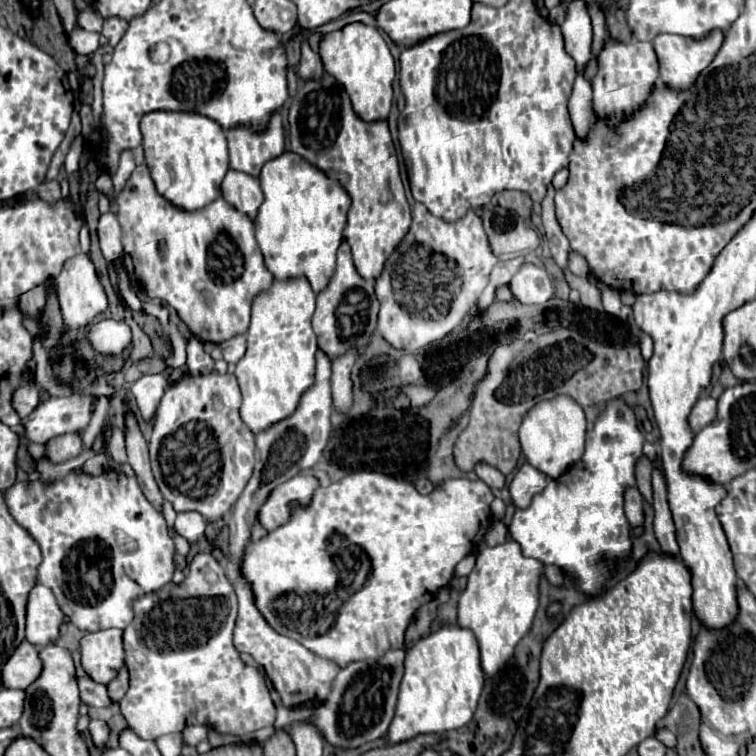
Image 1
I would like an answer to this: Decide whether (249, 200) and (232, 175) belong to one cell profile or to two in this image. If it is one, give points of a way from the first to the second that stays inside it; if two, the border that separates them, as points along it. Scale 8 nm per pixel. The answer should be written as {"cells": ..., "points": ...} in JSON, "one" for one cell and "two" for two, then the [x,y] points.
{"cells":"one","points":[[244,187]]}

